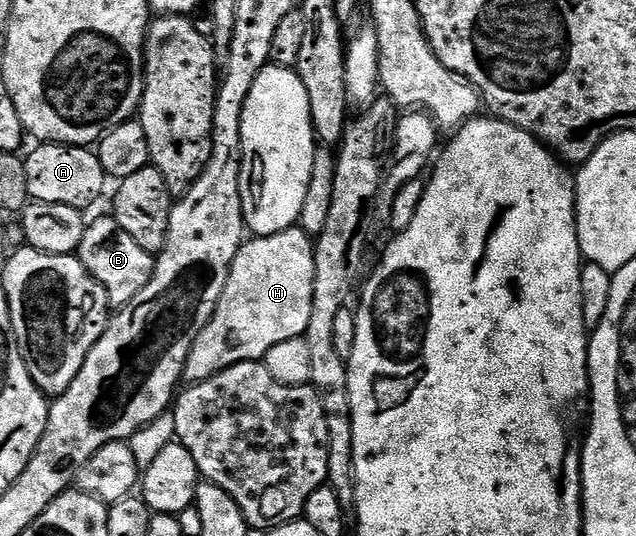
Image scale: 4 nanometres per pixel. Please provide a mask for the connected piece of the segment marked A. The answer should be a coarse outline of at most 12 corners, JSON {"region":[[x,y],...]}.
{"region":[[85,146],[25,155],[33,201],[86,212],[108,175]]}

